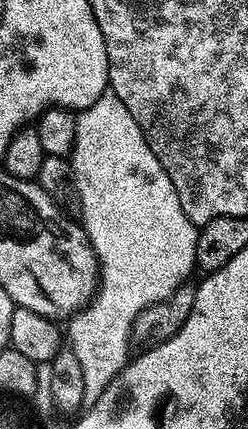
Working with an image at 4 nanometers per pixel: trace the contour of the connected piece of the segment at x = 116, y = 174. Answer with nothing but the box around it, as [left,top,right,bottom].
[67,91,199,406]

